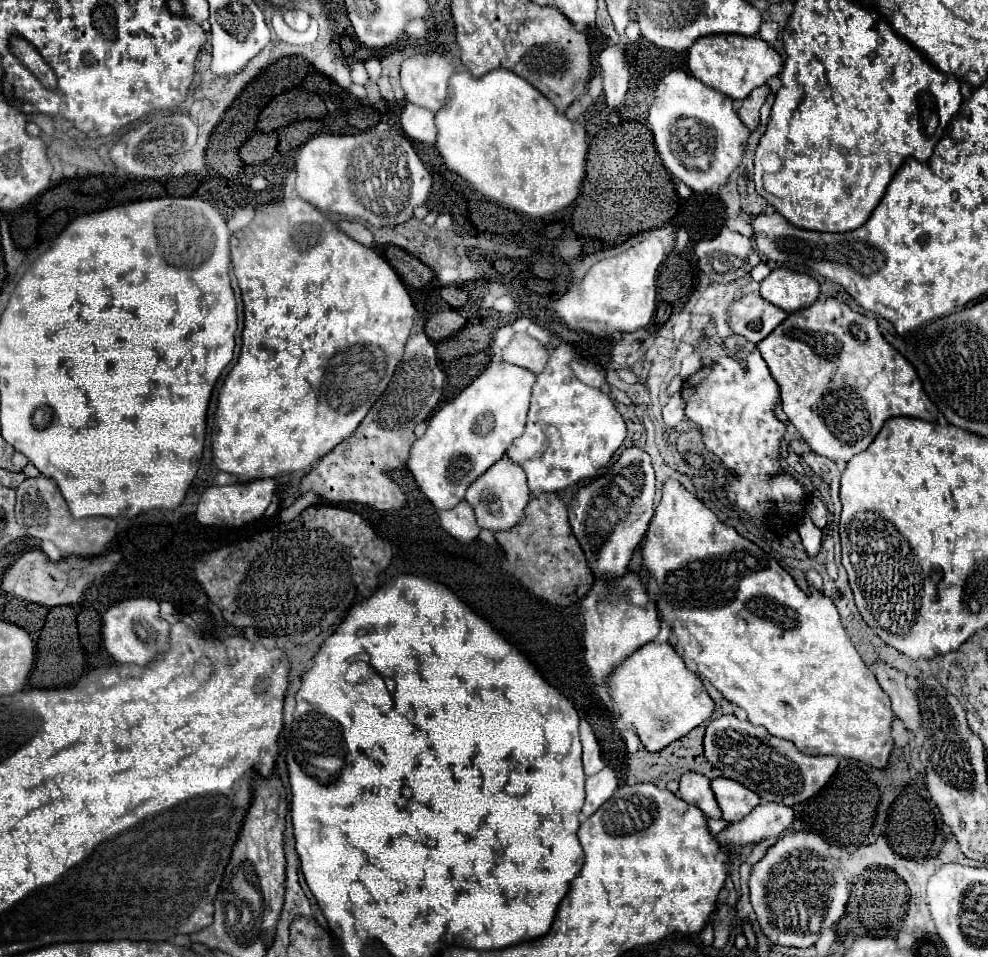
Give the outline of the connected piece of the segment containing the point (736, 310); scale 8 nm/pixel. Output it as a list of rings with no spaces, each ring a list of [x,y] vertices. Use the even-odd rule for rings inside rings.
[[[758,292],[734,300],[728,308],[730,328],[752,344],[764,340],[786,316],[782,308],[766,302]]]

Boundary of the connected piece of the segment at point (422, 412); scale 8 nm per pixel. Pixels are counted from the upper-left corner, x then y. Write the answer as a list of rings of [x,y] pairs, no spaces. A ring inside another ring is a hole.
[[[416,332],[408,338],[406,352],[396,366],[396,372],[386,388],[386,392],[374,402],[366,418],[360,422],[356,432],[348,440],[340,442],[332,452],[328,452],[300,482],[300,492],[316,492],[332,504],[356,502],[370,506],[374,510],[396,510],[406,504],[406,494],[400,486],[386,474],[388,466],[402,466],[408,448],[412,446],[414,428],[426,420],[444,396],[446,374],[438,366],[436,346],[424,334]]]

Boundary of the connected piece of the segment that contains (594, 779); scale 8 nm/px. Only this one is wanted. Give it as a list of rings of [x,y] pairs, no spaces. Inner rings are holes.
[[[612,768],[600,770],[596,776],[590,776],[586,780],[586,802],[582,808],[582,816],[592,816],[618,788],[618,780]]]

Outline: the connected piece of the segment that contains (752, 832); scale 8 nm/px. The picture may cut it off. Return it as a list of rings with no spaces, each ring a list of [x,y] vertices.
[[[778,802],[758,804],[744,820],[730,824],[718,834],[720,844],[756,844],[770,836],[780,836],[794,820],[794,810]]]

